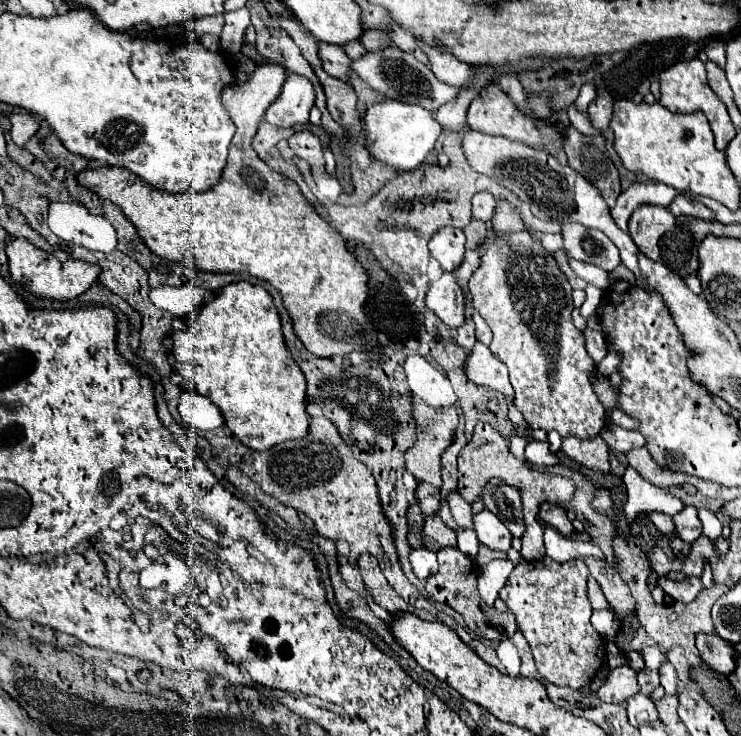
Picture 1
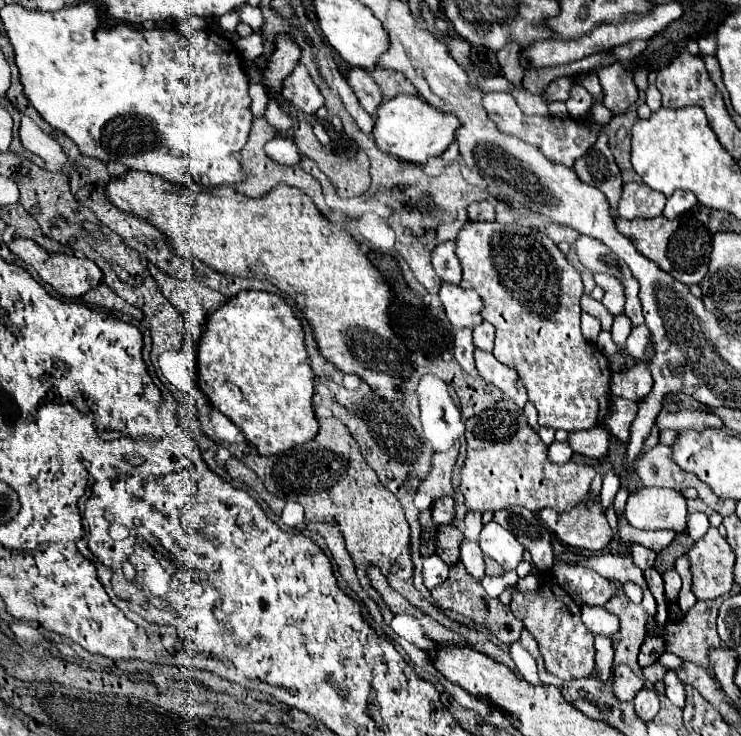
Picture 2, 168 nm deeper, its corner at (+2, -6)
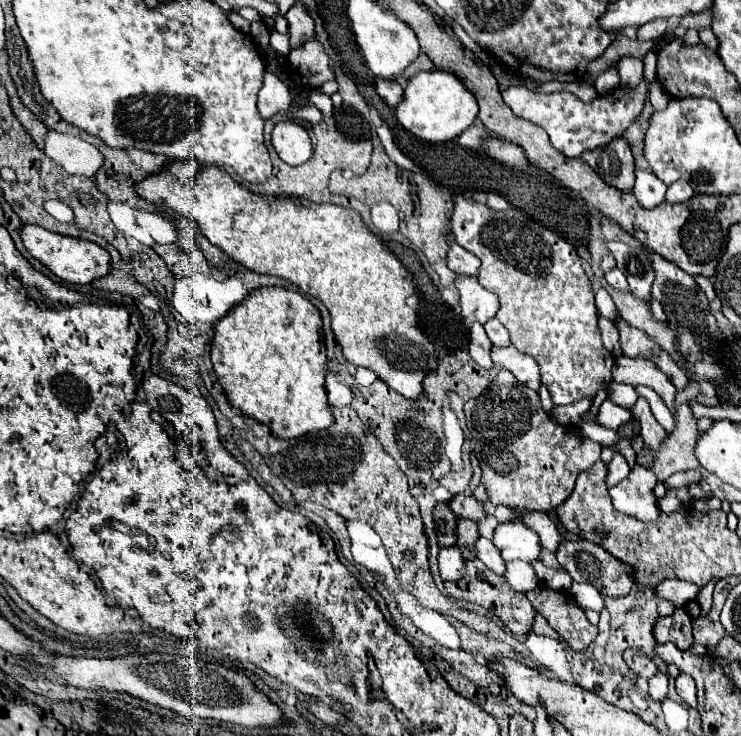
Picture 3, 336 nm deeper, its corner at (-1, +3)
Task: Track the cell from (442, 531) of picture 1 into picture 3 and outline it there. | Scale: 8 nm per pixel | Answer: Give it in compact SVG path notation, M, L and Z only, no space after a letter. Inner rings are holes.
M461 518L459 524L457 524L457 546L459 546L459 550L463 552L463 556L467 560L477 558L477 554L475 554L475 542L477 542L477 538L479 538L477 522Z

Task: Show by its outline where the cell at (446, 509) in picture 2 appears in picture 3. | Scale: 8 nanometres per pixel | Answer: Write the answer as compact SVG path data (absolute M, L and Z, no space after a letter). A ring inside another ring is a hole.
M457 494L449 502L449 508L459 516L459 518L469 518L469 520L481 520L485 518L487 510L483 502L477 502L471 494Z

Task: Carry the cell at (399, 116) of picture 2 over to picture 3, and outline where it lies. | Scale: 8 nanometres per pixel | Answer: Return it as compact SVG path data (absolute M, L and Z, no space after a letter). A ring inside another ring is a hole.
M431 70L419 72L409 80L403 102L397 106L395 116L405 130L409 130L425 142L449 142L475 122L477 112L477 98L463 84L461 78L457 78L451 72Z

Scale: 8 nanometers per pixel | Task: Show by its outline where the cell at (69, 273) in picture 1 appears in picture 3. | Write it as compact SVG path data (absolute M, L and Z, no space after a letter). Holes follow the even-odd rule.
M25 224L21 228L21 240L33 258L43 262L57 278L61 278L69 284L87 284L87 282L103 278L111 270L109 252L95 242L79 240L79 238L71 238L71 236L61 236L57 232L45 230L35 224Z

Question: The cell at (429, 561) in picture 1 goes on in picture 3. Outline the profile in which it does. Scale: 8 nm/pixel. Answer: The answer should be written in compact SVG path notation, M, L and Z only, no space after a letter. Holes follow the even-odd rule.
M457 546L441 548L441 552L439 552L439 572L441 572L441 578L449 580L449 582L463 578L463 574L467 572L465 570L465 558L463 558L463 554Z

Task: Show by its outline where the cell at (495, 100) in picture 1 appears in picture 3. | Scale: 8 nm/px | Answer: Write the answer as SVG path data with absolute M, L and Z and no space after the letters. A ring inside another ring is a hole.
M643 78L639 86L617 86L613 92L597 96L593 102L585 104L575 94L561 90L553 94L535 94L525 86L509 86L503 92L503 102L513 110L515 116L525 118L537 126L541 126L551 140L551 146L565 154L567 158L579 158L585 150L595 150L621 136L641 114L647 98L649 82Z

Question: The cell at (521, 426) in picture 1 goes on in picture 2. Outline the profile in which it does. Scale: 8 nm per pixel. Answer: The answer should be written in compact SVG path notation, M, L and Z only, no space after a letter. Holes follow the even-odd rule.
M474 351L474 359L476 359L476 369L480 373L480 377L488 383L492 383L494 387L498 387L504 395L508 395L518 407L524 407L528 397L526 397L526 389L522 387L522 383L518 381L518 373L506 365L502 365L500 361L496 361L496 357L488 351Z

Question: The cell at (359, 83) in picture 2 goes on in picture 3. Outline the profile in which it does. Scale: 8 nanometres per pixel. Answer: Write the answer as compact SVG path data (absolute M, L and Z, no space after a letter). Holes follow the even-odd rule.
M377 80L377 94L391 106L399 106L401 98L403 98L403 86L399 82L393 80Z

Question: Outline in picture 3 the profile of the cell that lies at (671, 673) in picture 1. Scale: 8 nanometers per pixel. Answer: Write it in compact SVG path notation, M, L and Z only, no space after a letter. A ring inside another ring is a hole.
M679 674L679 678L675 678L675 690L691 708L697 706L697 690L695 690L695 682L689 674Z

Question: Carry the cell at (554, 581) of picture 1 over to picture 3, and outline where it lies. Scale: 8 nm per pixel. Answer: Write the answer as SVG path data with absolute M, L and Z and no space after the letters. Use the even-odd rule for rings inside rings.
M539 584L535 590L527 592L527 598L573 650L581 652L597 638L597 626L587 620L585 612L575 604L575 598L569 592L557 592Z

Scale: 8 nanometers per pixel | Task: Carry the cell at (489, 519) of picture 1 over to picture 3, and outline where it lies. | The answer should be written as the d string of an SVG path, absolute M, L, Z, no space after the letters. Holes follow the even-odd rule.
M503 522L497 526L493 544L501 550L501 556L511 560L525 560L533 562L539 560L541 554L541 542L531 528L523 526L523 522Z

